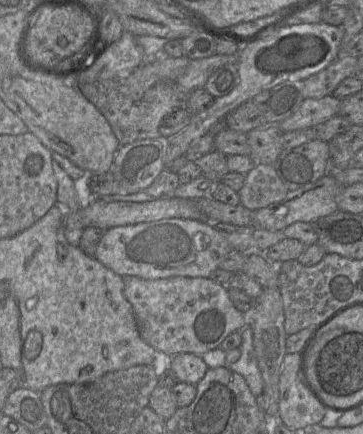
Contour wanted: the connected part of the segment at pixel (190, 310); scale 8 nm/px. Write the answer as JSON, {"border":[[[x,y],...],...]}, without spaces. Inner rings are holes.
{"border":[[[122,276],[124,296],[133,307],[141,338],[155,350],[174,356],[181,353],[204,353],[218,348],[233,332],[248,326],[248,316],[235,308],[227,286],[210,278],[169,277],[143,279]]]}

